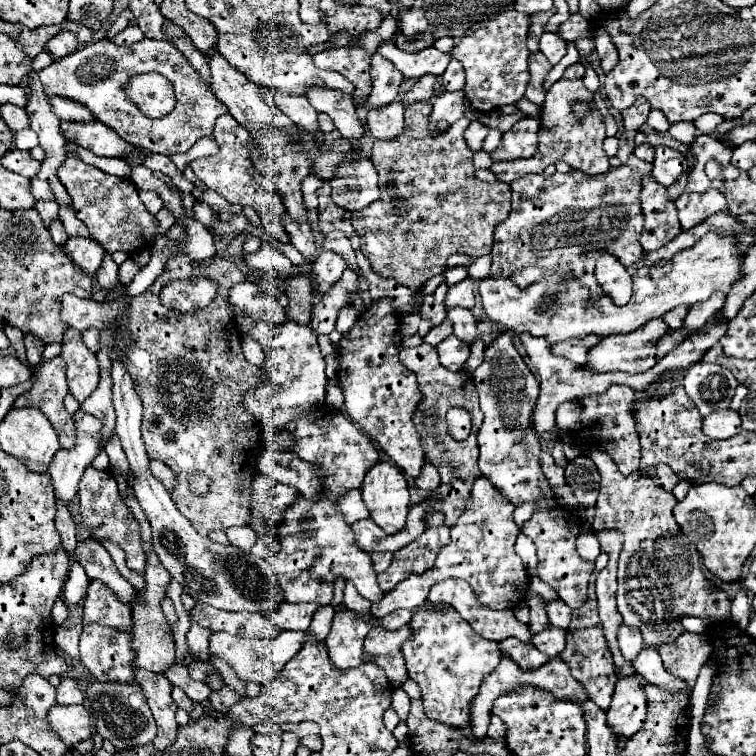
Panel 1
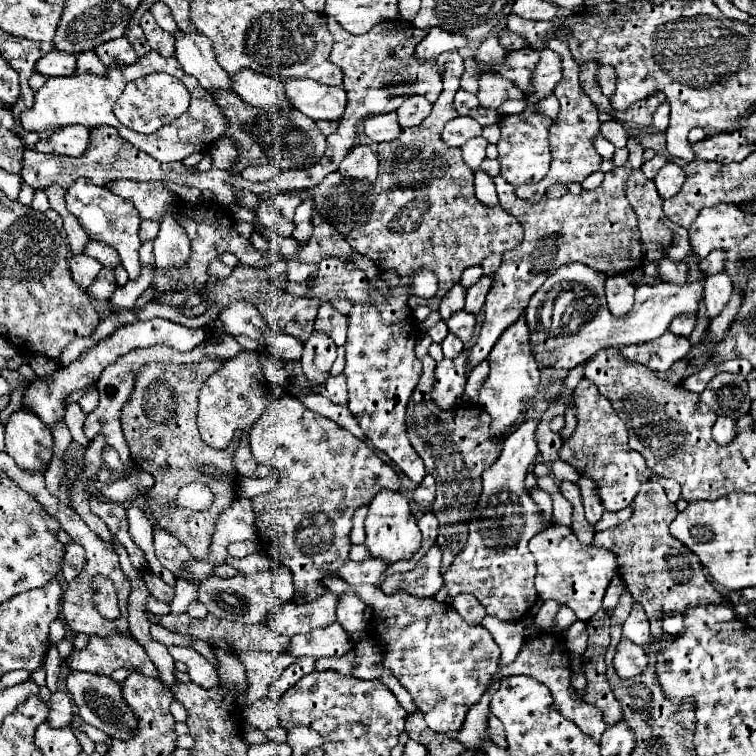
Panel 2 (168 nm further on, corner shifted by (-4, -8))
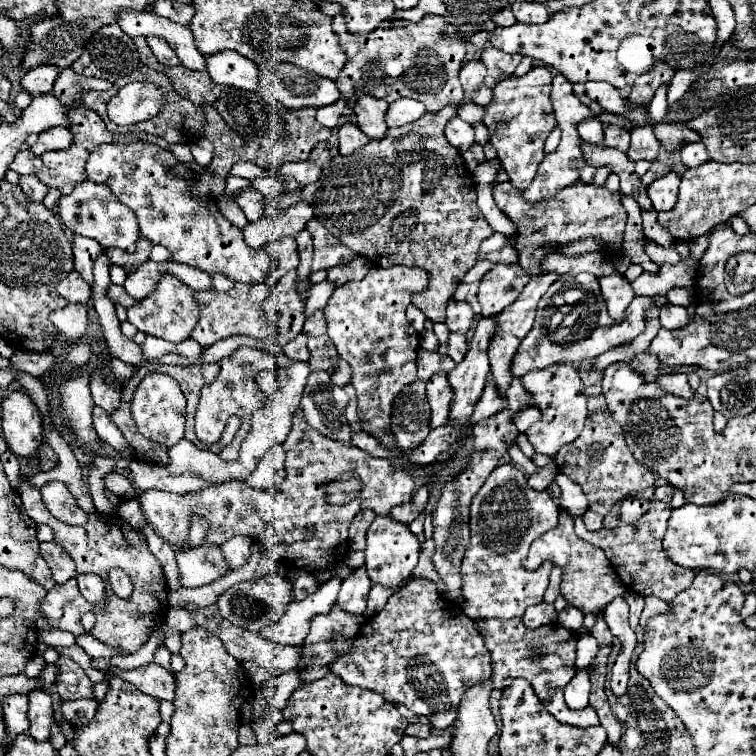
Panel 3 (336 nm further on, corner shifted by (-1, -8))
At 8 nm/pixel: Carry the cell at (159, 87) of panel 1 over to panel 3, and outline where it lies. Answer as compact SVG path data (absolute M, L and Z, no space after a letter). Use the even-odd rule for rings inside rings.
M128 83L108 101L108 117L116 125L132 125L160 113L164 95L150 83Z

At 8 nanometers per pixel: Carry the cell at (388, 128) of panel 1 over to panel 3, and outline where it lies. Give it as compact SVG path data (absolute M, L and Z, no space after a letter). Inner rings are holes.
M356 93L356 105L354 105L354 115L358 127L370 137L370 139L380 139L386 133L386 109L388 103L380 99L372 99L364 93Z

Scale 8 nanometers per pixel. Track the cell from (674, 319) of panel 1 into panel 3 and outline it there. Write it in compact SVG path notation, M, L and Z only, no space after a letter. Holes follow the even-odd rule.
M664 305L660 309L660 323L664 329L680 329L690 321L686 307L678 307L678 305Z

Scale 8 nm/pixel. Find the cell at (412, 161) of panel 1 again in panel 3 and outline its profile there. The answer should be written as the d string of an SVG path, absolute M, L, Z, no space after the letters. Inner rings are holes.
M446 107L434 115L424 113L418 121L406 127L388 129L382 139L370 141L370 145L364 145L360 153L352 153L352 157L332 157L332 161L324 165L320 179L302 189L302 199L312 205L316 219L348 249L366 257L372 265L408 265L426 269L430 275L428 289L414 295L412 303L432 323L444 321L446 303L456 291L456 285L460 285L460 277L476 265L480 243L494 233L484 215L480 215L474 181L468 169L464 169L464 159L460 159L460 153L454 151L444 137L444 127L452 117L456 117L456 107Z

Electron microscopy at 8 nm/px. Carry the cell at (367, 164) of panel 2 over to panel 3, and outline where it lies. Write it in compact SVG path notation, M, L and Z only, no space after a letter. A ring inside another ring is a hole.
M344 121L338 127L338 139L340 139L340 153L342 155L352 155L352 153L360 151L370 141L368 135L362 133L354 121Z

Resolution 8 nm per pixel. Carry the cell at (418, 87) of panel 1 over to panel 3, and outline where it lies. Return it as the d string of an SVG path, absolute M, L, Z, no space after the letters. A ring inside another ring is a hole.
M396 99L388 107L386 125L388 127L400 127L400 125L406 125L406 123L412 123L412 121L420 119L424 113L426 113L426 109L424 109L424 105L420 101Z

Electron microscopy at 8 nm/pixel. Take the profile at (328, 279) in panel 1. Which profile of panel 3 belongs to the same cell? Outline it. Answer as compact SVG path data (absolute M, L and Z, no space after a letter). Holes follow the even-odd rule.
M328 335L310 337L308 339L308 351L310 351L308 365L312 365L312 371L326 371L330 375L336 371L338 353L336 353L336 347L332 345Z

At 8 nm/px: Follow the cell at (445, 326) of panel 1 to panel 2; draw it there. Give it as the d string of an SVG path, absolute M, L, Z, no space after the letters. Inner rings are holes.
M449 333L449 335L441 341L441 349L443 349L443 355L451 359L451 357L457 357L457 355L465 349L465 345L461 343L461 339L457 339L455 335Z

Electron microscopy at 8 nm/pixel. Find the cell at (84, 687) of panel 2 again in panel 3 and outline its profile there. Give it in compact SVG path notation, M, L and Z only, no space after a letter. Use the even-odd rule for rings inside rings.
M60 655L54 665L58 667L56 691L64 701L92 697L92 683L78 663L74 663L66 655Z

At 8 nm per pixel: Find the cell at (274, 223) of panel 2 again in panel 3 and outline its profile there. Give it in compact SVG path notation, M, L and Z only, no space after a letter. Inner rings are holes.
M244 189L236 195L236 203L248 217L248 221L258 221L260 215L263 215L264 197L256 189Z

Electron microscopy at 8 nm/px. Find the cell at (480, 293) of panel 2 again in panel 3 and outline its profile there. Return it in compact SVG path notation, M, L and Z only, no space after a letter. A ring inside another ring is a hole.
M496 265L480 283L478 301L482 305L482 315L492 317L504 311L518 299L528 281L530 273L524 273L520 265Z

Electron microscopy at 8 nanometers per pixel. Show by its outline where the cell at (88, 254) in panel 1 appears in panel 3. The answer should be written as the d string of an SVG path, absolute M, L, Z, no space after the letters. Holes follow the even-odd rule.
M72 271L64 281L60 281L60 285L56 287L56 291L68 303L88 303L90 297L92 297L90 285L76 271Z

